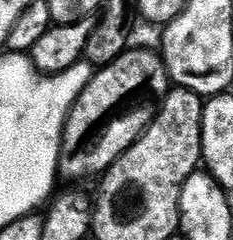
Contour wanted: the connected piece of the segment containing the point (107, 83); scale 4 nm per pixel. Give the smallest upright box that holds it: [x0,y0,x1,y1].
[61,47,171,164]

